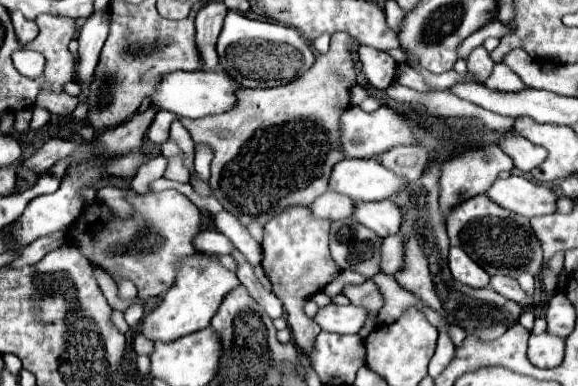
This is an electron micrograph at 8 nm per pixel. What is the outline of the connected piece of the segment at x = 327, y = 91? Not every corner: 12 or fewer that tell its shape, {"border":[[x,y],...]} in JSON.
{"border":[[353,38],[219,116],[213,196],[245,226],[327,192]]}

